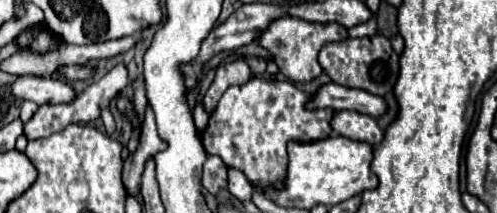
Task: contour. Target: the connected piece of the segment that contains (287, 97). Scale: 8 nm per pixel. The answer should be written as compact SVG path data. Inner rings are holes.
M253 77L251 81L247 81L243 85L229 87L223 93L223 97L219 99L213 113L209 115L207 129L201 133L203 147L209 155L219 155L227 167L243 171L253 185L267 185L267 183L279 185L279 181L285 177L285 169L287 169L287 141L291 141L291 139L317 141L317 139L329 137L333 133L333 129L329 125L333 109L307 111L305 109L307 99L309 99L309 95L299 91L293 83L279 81L279 79Z

